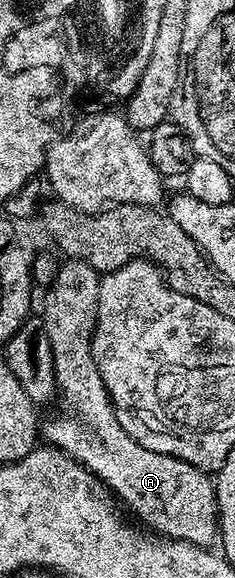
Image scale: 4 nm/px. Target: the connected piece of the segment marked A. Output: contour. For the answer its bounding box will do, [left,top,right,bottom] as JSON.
[42,258,218,548]

